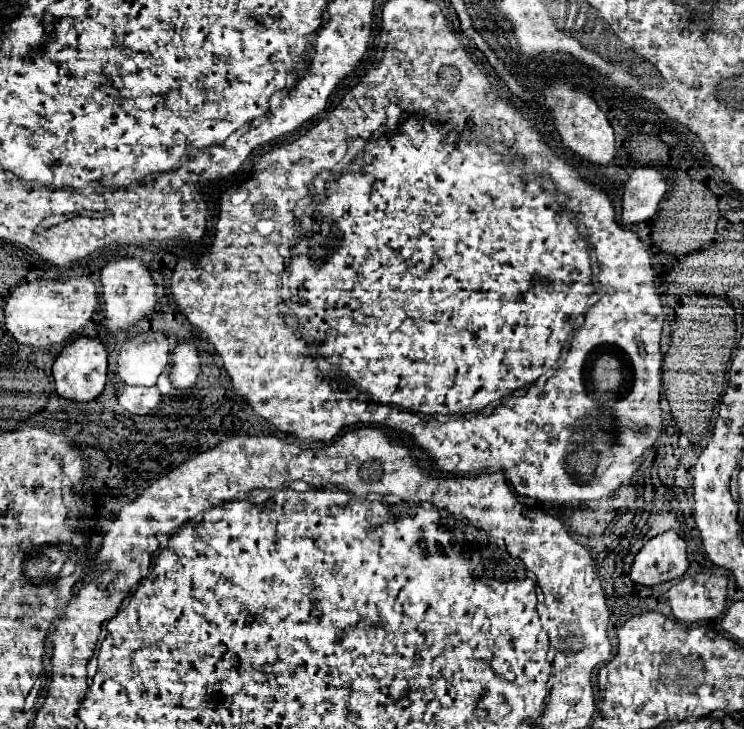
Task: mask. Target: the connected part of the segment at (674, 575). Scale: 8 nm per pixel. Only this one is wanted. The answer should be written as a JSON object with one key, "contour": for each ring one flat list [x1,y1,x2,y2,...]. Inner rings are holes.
{"contour":[[674,531,652,537,636,555,630,579,638,585,658,585,678,579,688,569,686,543]]}

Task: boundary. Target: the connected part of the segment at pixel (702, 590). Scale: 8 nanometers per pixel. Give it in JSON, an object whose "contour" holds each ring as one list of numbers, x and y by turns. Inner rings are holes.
{"contour":[[696,573,678,579,668,589,672,615,684,623,714,619,726,609,726,575]]}

